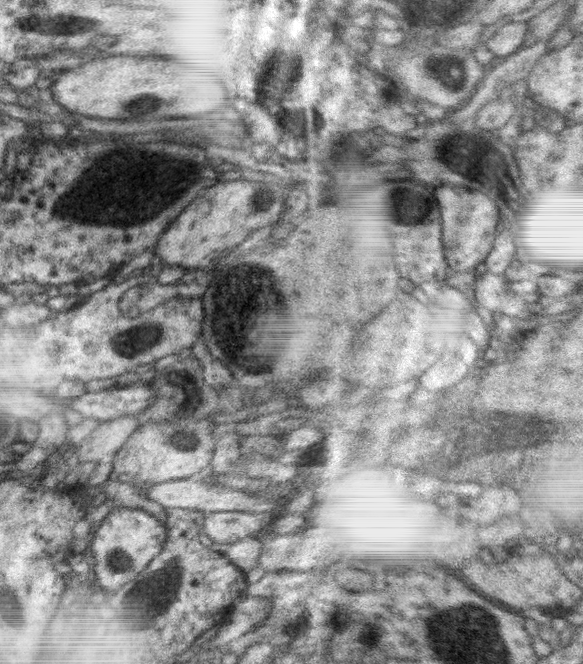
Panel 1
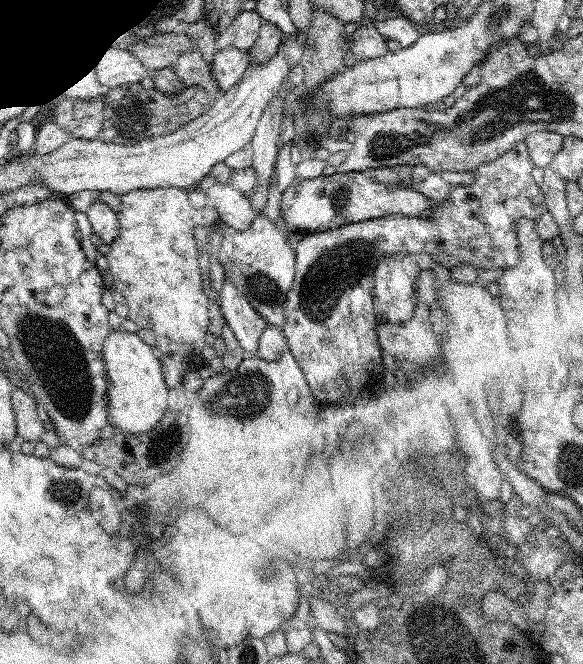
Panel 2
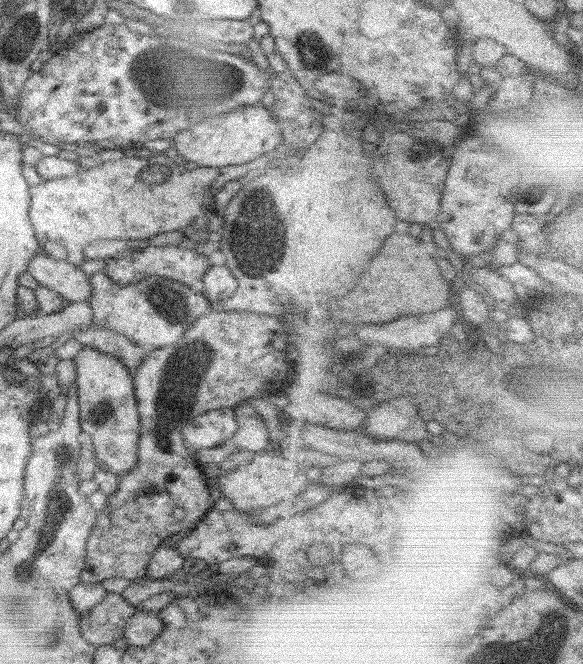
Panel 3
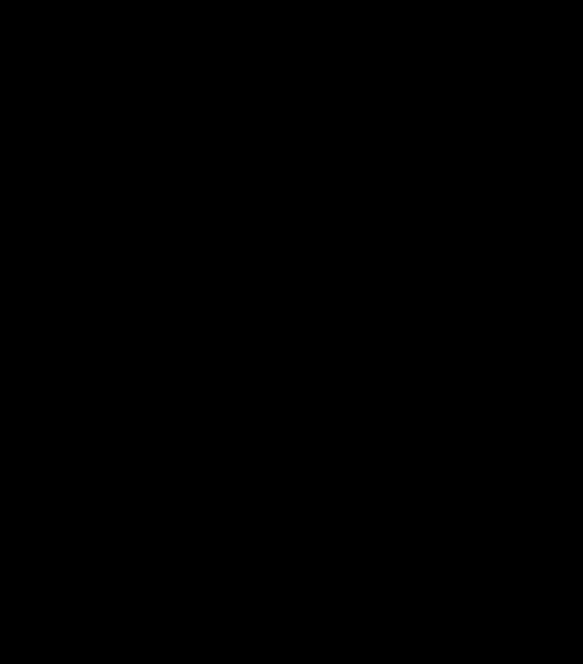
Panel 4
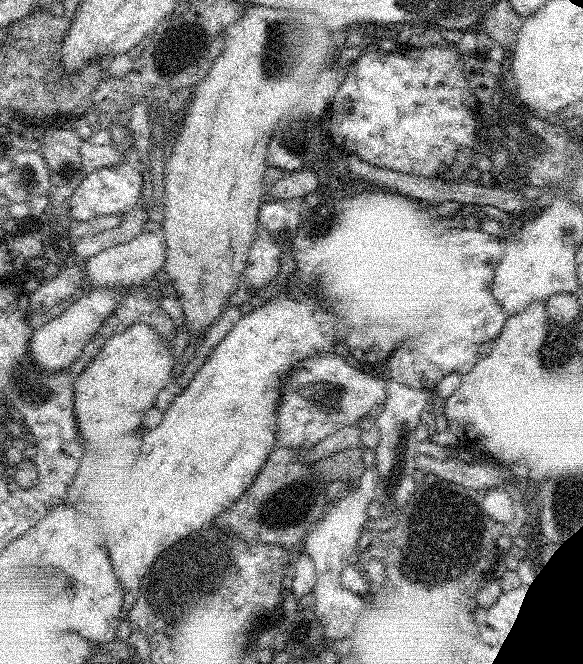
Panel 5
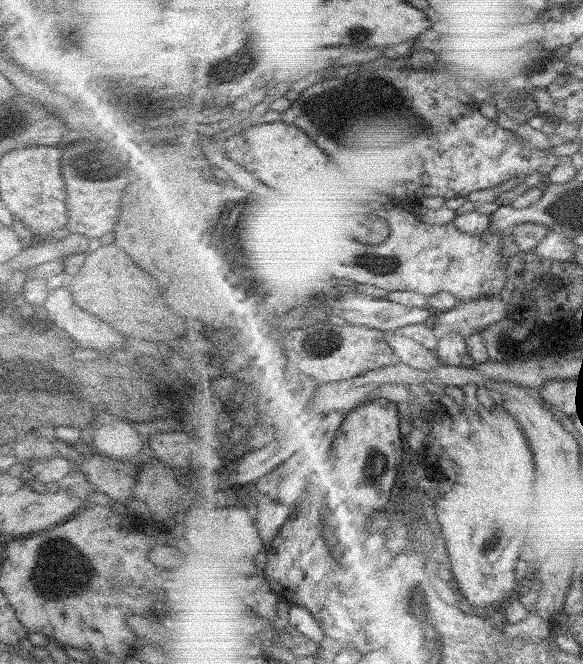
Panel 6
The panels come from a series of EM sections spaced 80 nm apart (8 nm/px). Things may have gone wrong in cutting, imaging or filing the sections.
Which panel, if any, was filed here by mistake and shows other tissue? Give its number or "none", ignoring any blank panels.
5

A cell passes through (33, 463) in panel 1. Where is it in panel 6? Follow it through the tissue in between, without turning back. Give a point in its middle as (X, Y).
(452, 351)

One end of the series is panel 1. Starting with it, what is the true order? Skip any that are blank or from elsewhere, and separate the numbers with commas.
1, 6, 3, 2

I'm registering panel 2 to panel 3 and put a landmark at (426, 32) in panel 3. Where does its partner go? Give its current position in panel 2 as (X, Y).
(64, 611)

